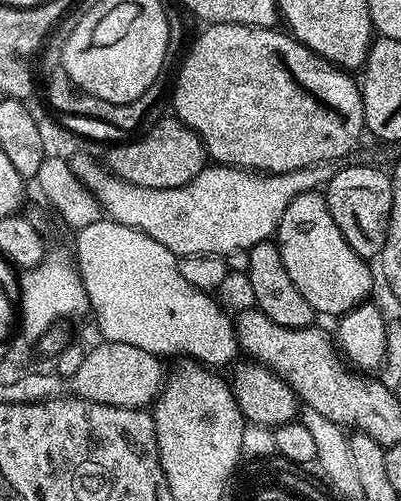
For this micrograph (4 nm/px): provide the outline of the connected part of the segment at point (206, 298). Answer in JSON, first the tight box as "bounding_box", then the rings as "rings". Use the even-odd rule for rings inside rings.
{"bounding_box":[73,217,239,369],"rings":[[[107,217],[76,230],[73,236],[73,259],[106,342],[137,345],[160,357],[185,353],[196,362],[219,369],[239,354],[232,316],[212,294],[185,279],[178,256],[165,245],[138,227],[121,225]]]}

